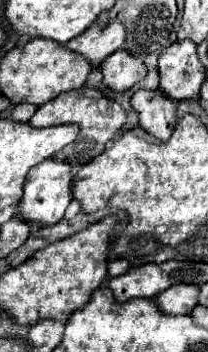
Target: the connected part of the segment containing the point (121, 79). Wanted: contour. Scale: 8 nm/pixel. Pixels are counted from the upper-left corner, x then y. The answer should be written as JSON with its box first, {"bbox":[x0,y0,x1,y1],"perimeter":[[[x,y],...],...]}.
{"bbox":[101,49,147,91],"perimeter":[[[117,49],[117,53],[109,55],[107,61],[101,63],[101,73],[107,87],[123,91],[137,85],[147,75],[147,67],[141,57],[129,53],[127,49]]]}

